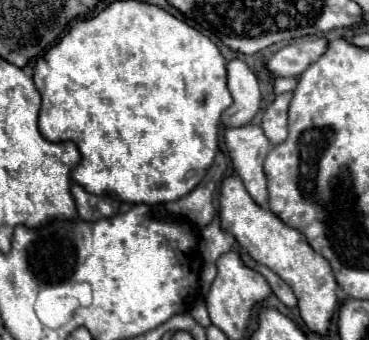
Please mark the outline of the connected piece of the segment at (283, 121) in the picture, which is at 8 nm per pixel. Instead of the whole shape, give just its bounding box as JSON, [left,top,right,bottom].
[261,93,293,145]

